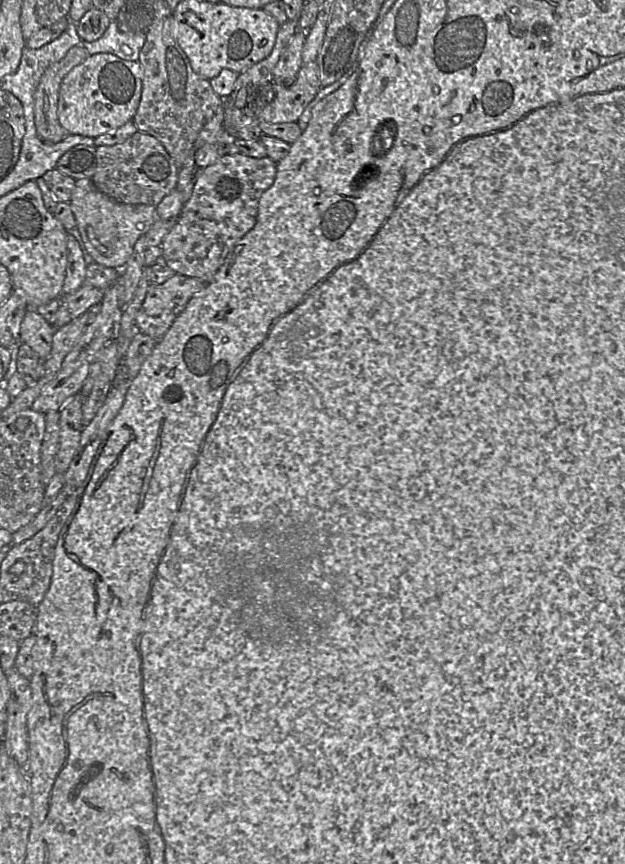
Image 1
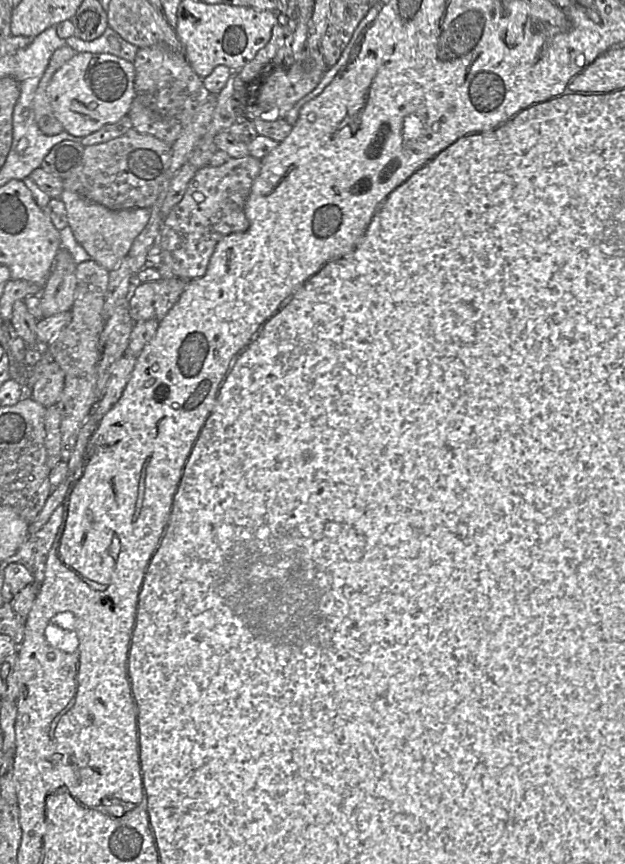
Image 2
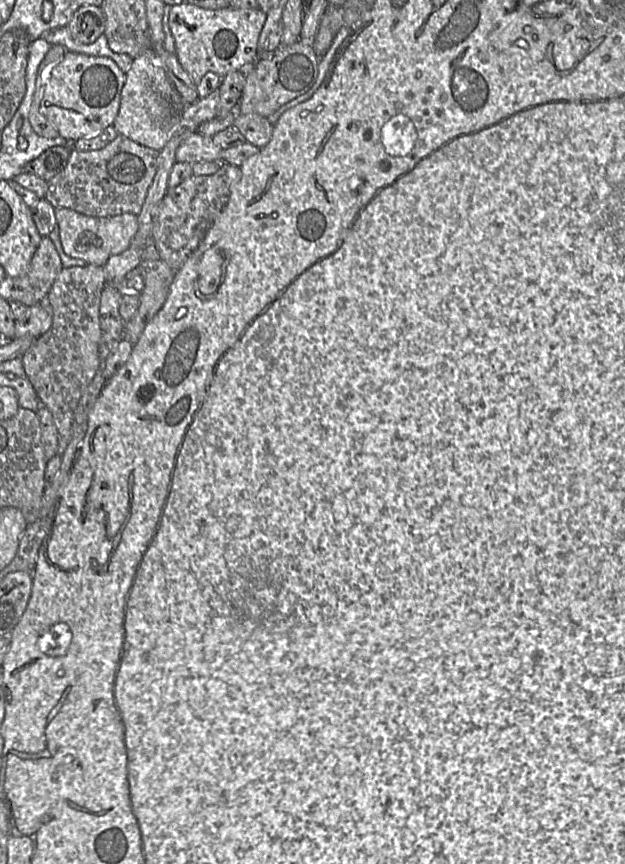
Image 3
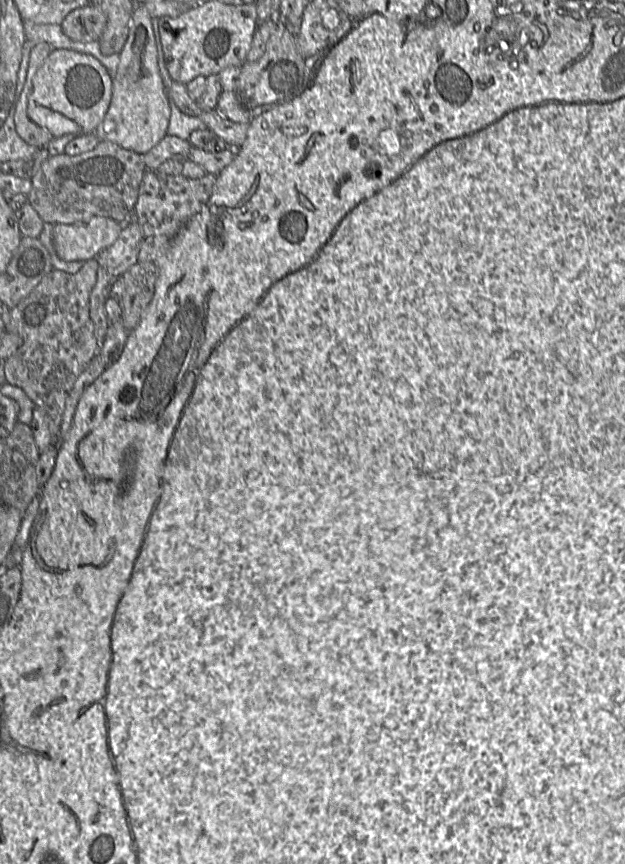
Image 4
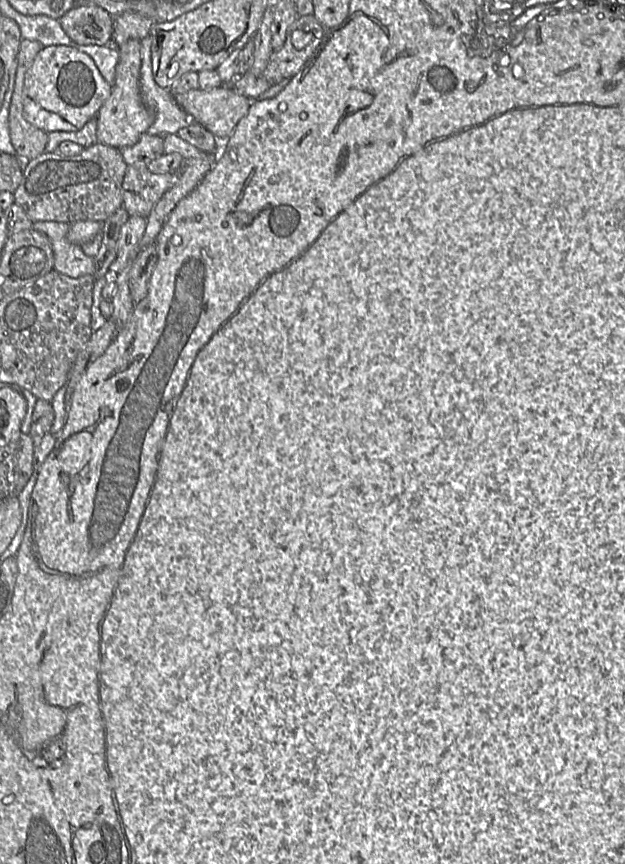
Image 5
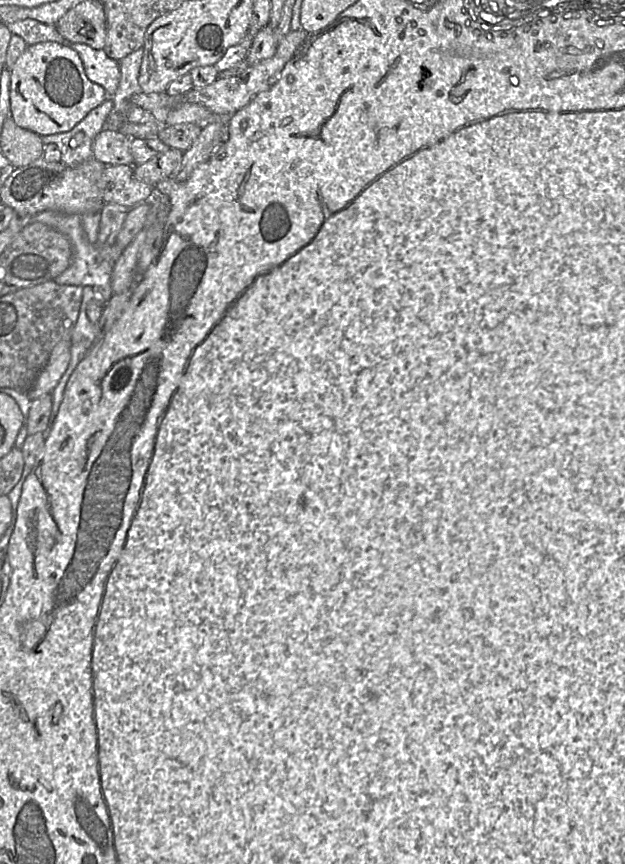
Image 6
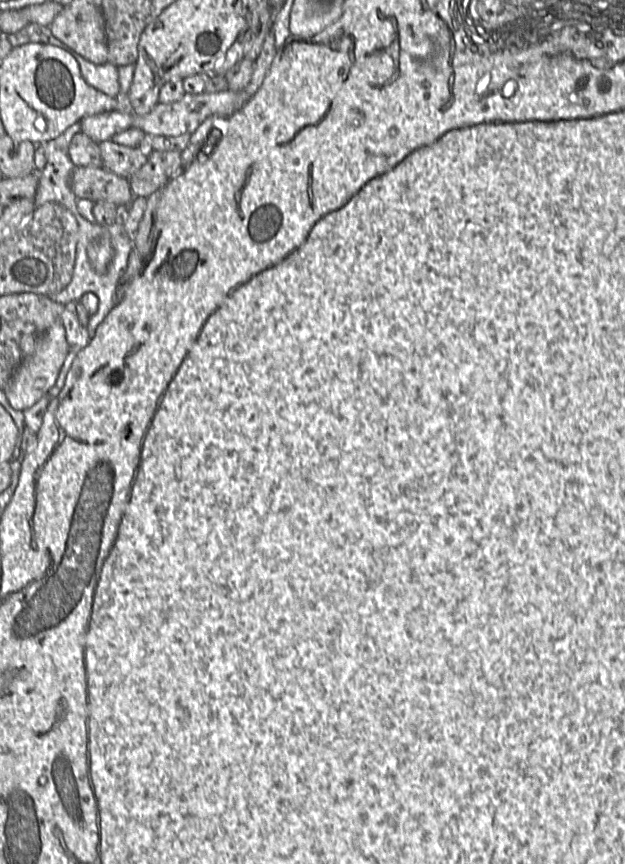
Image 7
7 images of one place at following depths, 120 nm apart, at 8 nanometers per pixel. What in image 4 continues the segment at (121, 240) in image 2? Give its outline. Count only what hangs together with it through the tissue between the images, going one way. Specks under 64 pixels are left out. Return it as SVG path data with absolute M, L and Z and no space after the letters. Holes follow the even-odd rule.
M101 216L92 217L87 222L55 224L56 252L65 261L95 259L117 240L124 224Z

